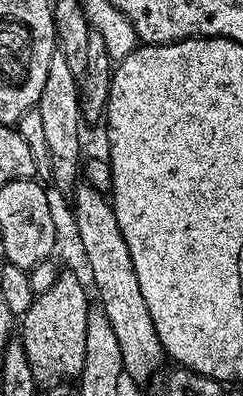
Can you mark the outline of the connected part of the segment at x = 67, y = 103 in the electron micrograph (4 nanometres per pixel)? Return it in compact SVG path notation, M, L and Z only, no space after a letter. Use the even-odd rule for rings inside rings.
M60 48L51 53L47 80L38 99L35 111L42 115L43 131L46 135L46 147L52 164L51 184L56 184L62 192L71 194L78 184L81 174L82 156L80 157L80 89L79 80L67 64L66 55Z

